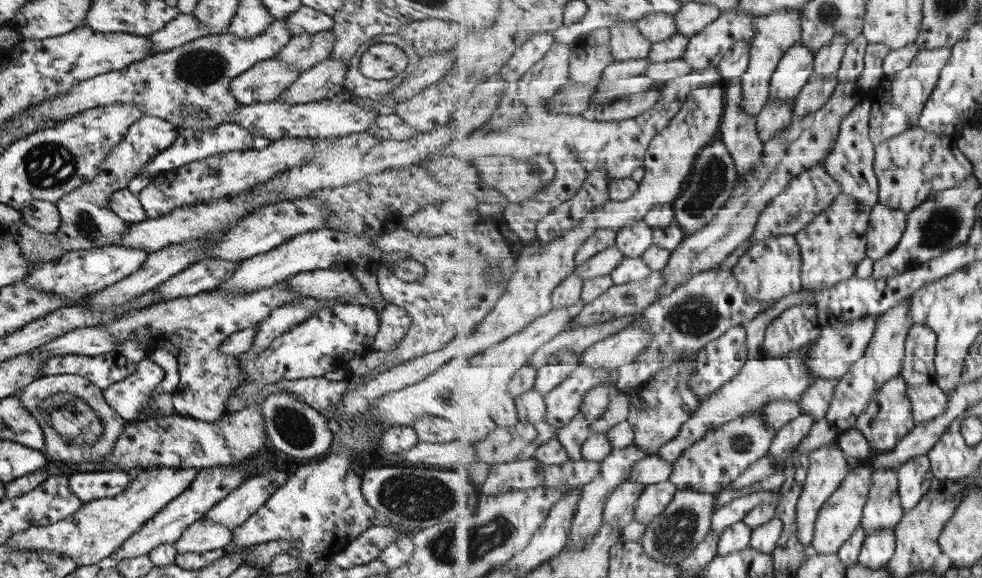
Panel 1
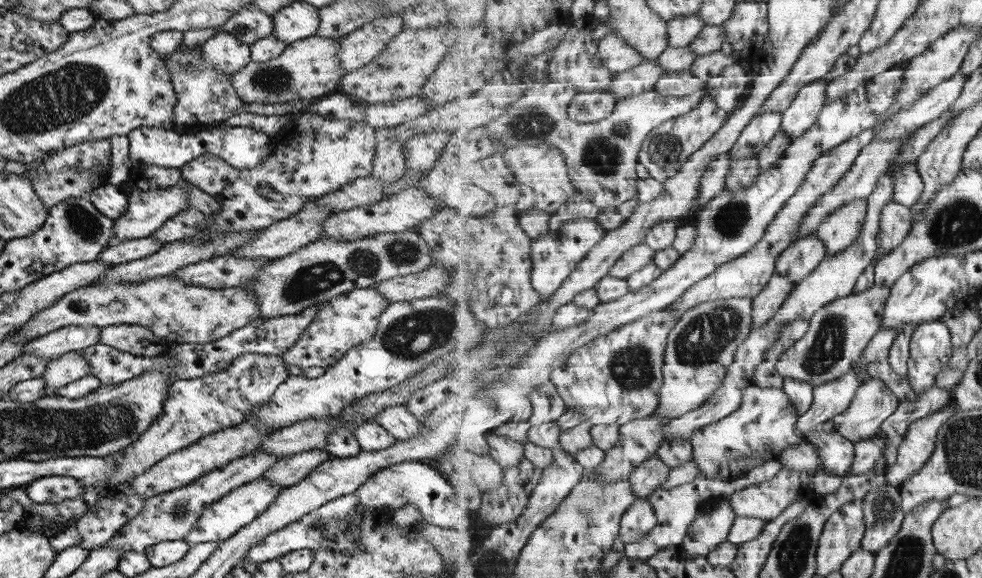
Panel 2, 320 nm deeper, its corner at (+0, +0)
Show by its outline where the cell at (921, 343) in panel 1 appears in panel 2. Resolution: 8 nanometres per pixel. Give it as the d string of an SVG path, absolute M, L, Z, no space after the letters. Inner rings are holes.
M941 321L917 325L910 344L908 380L917 393L936 384L937 375L951 364L954 355L951 330Z

